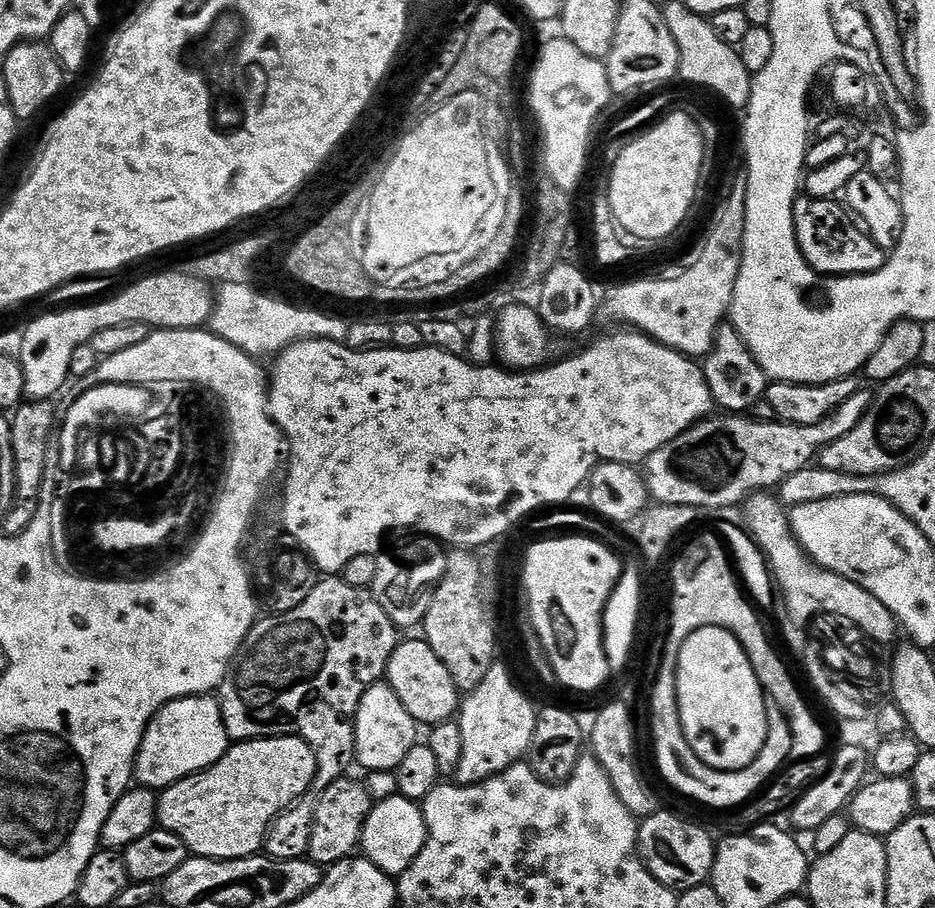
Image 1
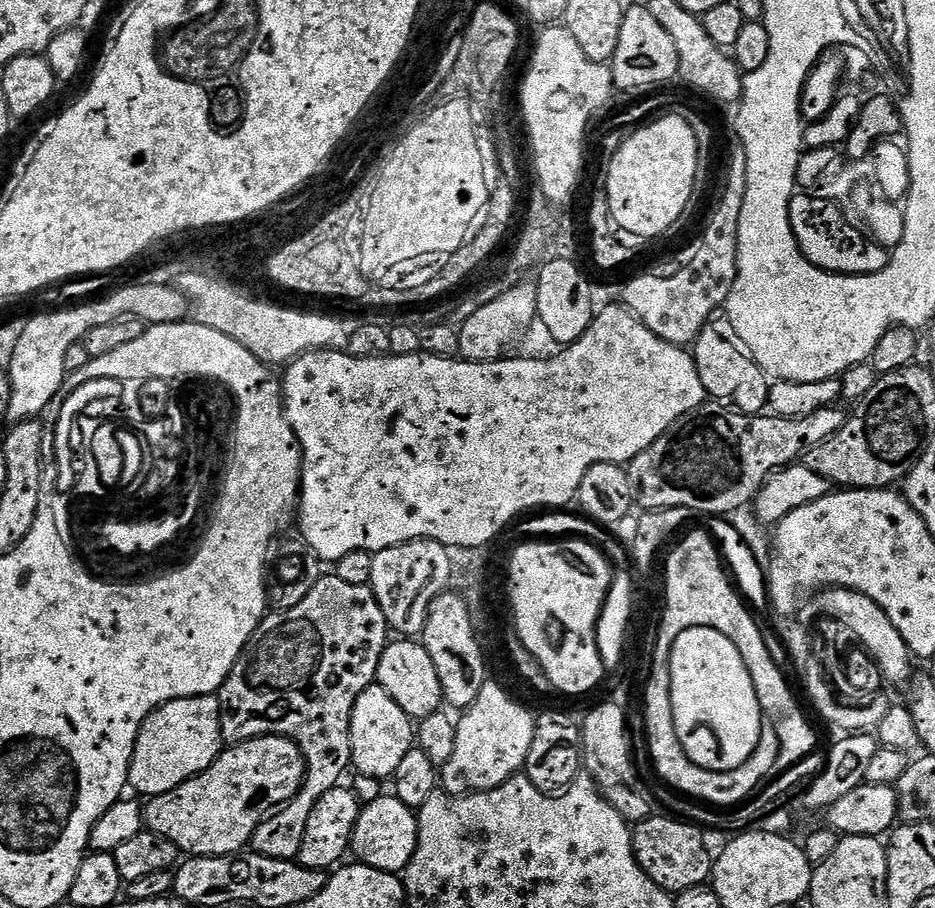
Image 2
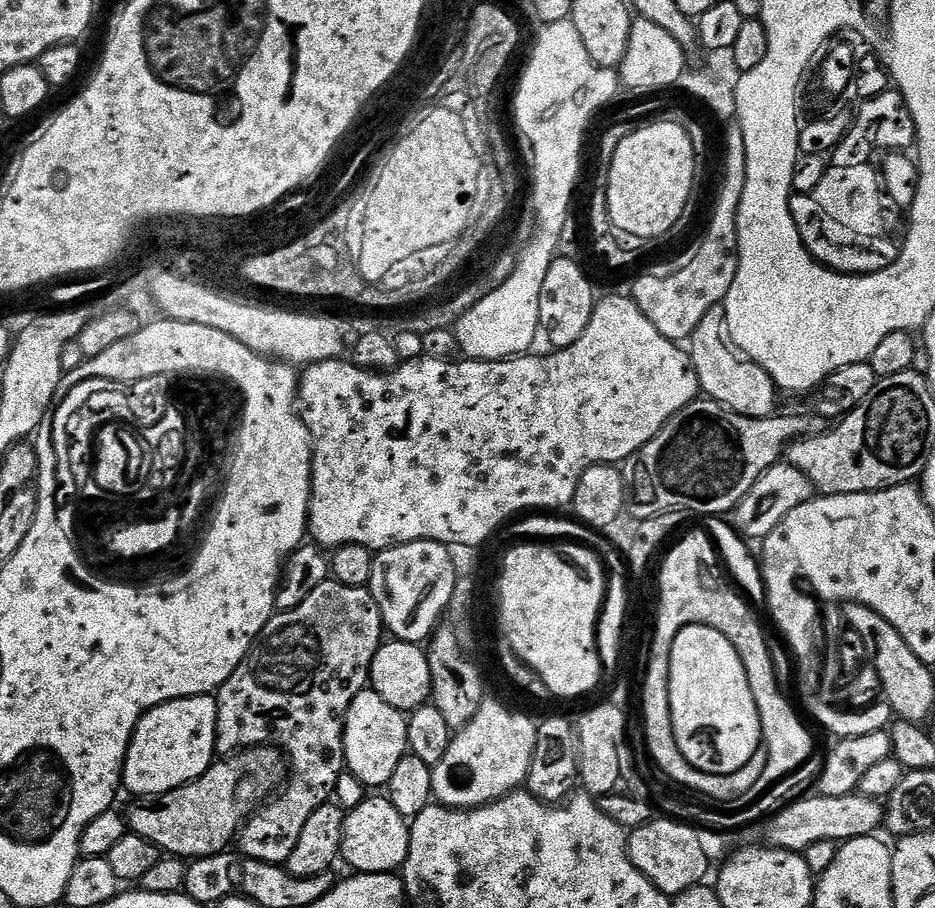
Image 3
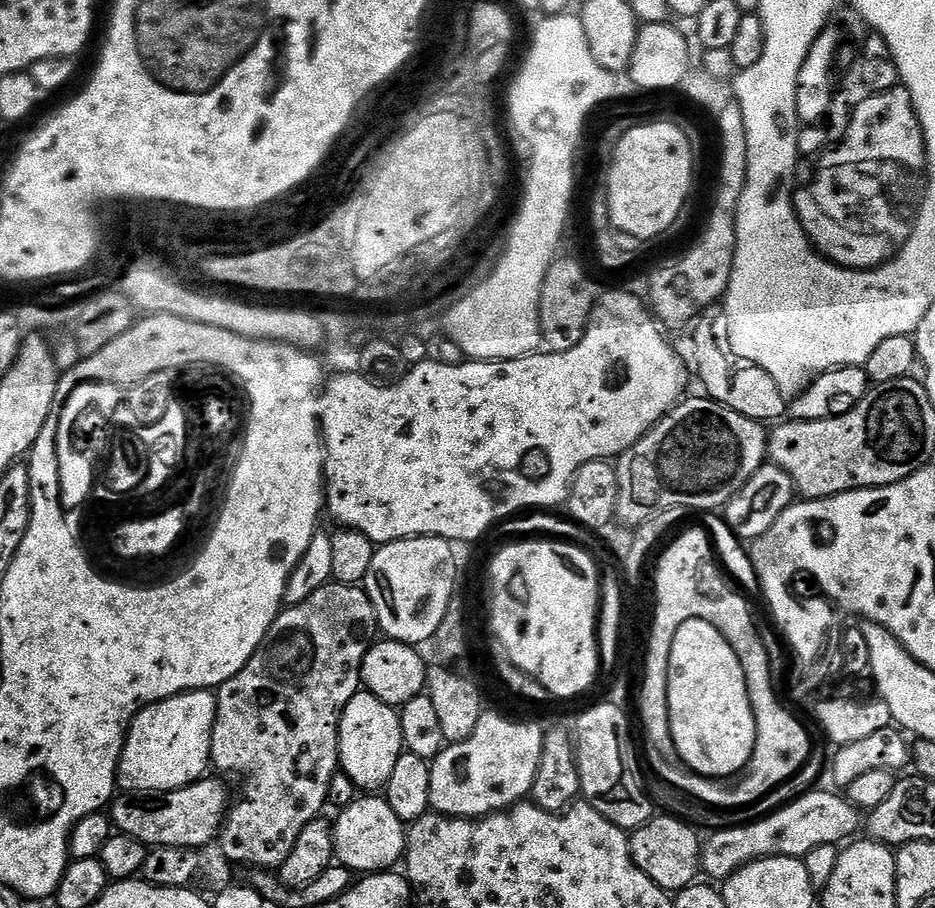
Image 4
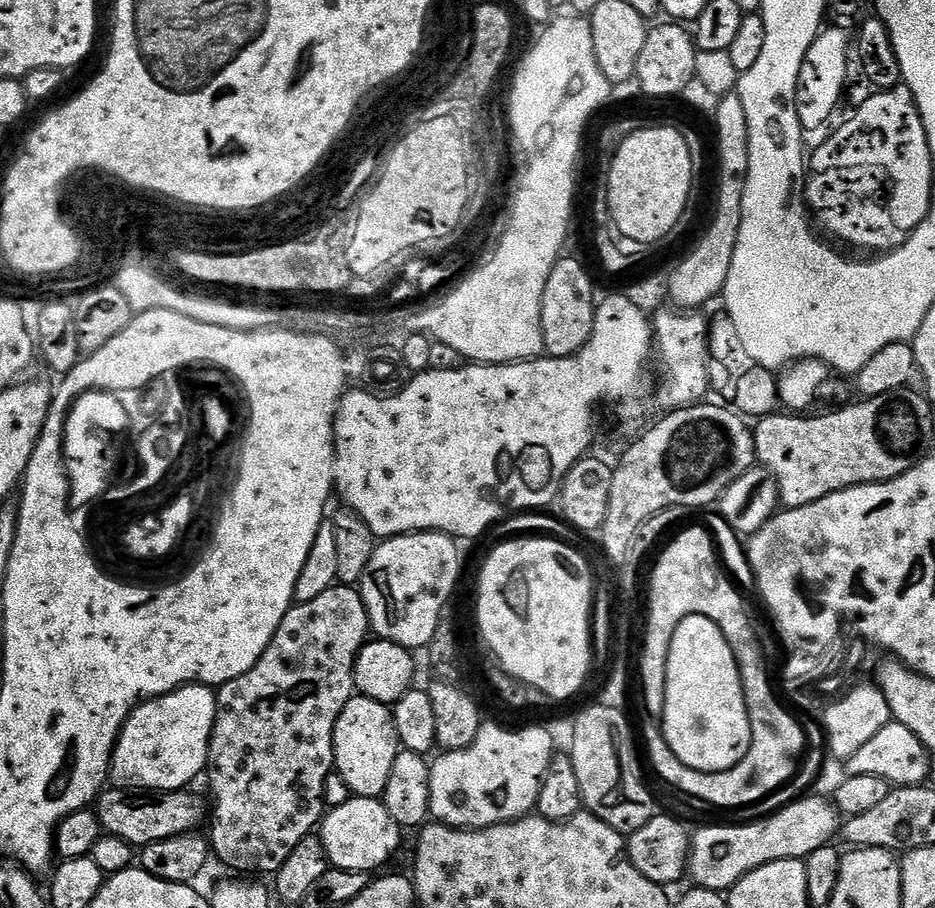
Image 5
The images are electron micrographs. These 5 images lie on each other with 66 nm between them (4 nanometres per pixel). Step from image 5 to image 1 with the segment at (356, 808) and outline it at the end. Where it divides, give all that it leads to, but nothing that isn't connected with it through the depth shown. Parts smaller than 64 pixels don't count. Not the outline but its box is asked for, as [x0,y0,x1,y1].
[360,795,428,878]

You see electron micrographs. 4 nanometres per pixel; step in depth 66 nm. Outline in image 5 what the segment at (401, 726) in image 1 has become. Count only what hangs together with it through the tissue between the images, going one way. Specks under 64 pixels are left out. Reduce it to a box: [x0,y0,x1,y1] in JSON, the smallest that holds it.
[334,694,401,800]

